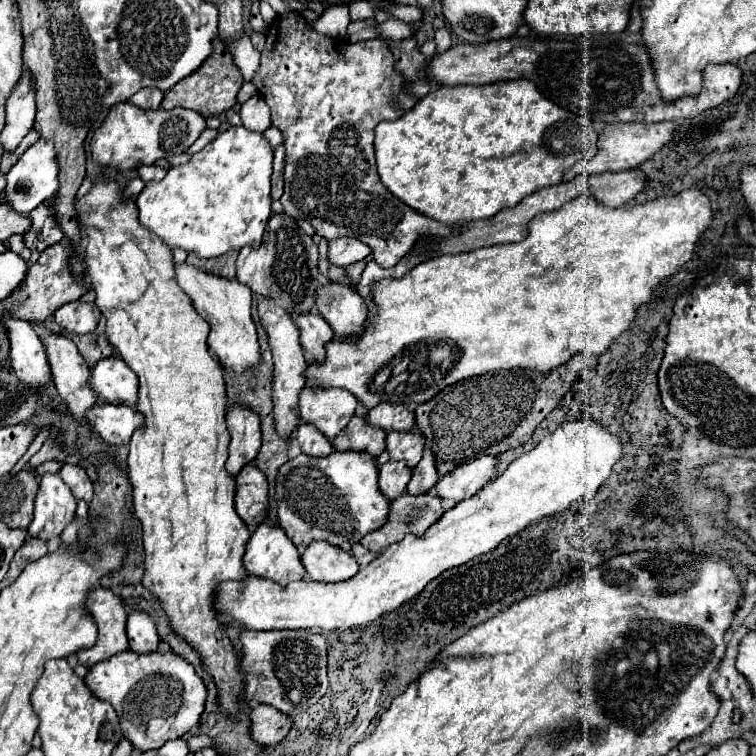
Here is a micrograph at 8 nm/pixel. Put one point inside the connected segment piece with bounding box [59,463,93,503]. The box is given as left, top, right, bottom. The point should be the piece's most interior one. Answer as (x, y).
(75, 476)

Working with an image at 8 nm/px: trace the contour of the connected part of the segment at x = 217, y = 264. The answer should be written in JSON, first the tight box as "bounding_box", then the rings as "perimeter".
{"bounding_box":[187,251,237,279],"perimeter":[[[229,251],[217,259],[199,259],[197,255],[187,255],[187,265],[193,265],[217,277],[235,279],[235,259],[237,259],[237,251]]]}

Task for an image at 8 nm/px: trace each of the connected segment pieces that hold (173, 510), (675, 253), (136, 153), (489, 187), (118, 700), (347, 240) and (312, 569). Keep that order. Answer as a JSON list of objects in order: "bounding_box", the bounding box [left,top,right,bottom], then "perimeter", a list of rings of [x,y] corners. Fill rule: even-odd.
[{"bounding_box":[75,179,261,715],"perimeter":[[[91,179],[91,183],[93,185],[89,193],[81,199],[75,199],[77,221],[87,241],[83,257],[85,277],[97,295],[95,305],[107,319],[109,343],[139,377],[137,411],[145,415],[145,427],[135,431],[135,435],[131,437],[127,455],[135,517],[141,521],[143,527],[143,585],[163,601],[163,609],[169,617],[171,629],[177,631],[177,635],[181,635],[201,653],[205,671],[213,675],[219,687],[219,703],[229,715],[235,715],[237,695],[243,689],[243,675],[235,649],[225,629],[219,627],[221,623],[217,621],[217,613],[213,611],[213,591],[221,581],[243,579],[247,575],[243,567],[243,553],[249,541],[249,531],[241,517],[235,513],[235,479],[231,475],[237,475],[243,465],[255,459],[261,445],[261,421],[259,415],[247,405],[233,403],[227,407],[221,365],[207,349],[209,325],[195,311],[191,299],[179,289],[175,281],[171,249],[165,247],[165,243],[157,239],[157,235],[137,223],[137,205],[133,199],[123,197],[123,187],[117,181]]]},{"bounding_box":[305,187,713,409],"perimeter":[[[695,187],[685,189],[685,191],[671,195],[671,197],[657,197],[653,201],[645,201],[641,205],[627,203],[625,207],[615,207],[615,209],[601,207],[601,203],[597,203],[597,199],[591,199],[589,195],[573,199],[557,211],[537,215],[537,219],[533,219],[533,223],[529,223],[529,235],[525,241],[511,243],[511,245],[503,243],[503,245],[483,247],[483,249],[469,251],[469,253],[433,257],[429,261],[419,263],[411,271],[407,271],[403,279],[379,281],[373,287],[373,301],[377,303],[377,315],[375,315],[373,329],[367,327],[365,333],[359,337],[359,343],[349,343],[349,341],[345,343],[345,341],[333,339],[327,345],[325,363],[315,363],[313,367],[307,367],[307,371],[305,371],[307,383],[323,385],[323,387],[343,387],[343,389],[351,391],[367,409],[371,409],[383,401],[387,401],[387,403],[425,403],[433,395],[437,395],[441,389],[445,389],[447,385],[453,385],[461,379],[483,375],[489,371],[501,371],[501,369],[507,371],[507,369],[523,367],[523,369],[537,369],[541,373],[549,373],[551,369],[565,365],[577,353],[603,355],[611,347],[611,343],[631,327],[631,323],[637,315],[637,309],[641,305],[649,303],[649,299],[653,297],[653,293],[661,285],[661,281],[675,275],[687,261],[691,261],[691,257],[699,245],[699,239],[703,237],[707,227],[711,227],[711,221],[713,221],[713,213],[709,207],[709,199],[705,193],[701,193]]]},{"bounding_box":[91,87,205,171],"perimeter":[[[145,87],[145,91],[137,91],[137,95],[133,95],[129,101],[131,103],[125,101],[113,107],[91,139],[93,161],[103,167],[127,171],[137,169],[139,165],[153,165],[157,159],[171,159],[185,153],[205,129],[205,117],[197,111],[181,107],[175,107],[171,111],[159,109],[163,101],[163,91],[157,91],[155,87]],[[139,107],[155,111],[141,111]]]},{"bounding_box":[373,79,597,225],"perimeter":[[[515,79],[483,87],[437,87],[399,119],[381,121],[375,127],[373,145],[381,183],[411,209],[443,225],[451,225],[455,221],[489,219],[503,207],[513,207],[533,191],[557,185],[577,159],[587,153],[593,155],[595,139],[597,133],[589,119],[573,117],[569,111],[545,99],[533,81]]]},{"bounding_box":[85,649,207,751],"perimeter":[[[127,649],[125,653],[117,653],[97,665],[93,665],[85,677],[85,683],[91,687],[91,691],[113,705],[119,721],[121,721],[121,733],[131,745],[139,751],[151,751],[163,747],[171,739],[183,737],[201,717],[207,689],[201,677],[195,673],[193,665],[189,665],[181,655],[169,651],[169,653],[135,653]]]},{"bounding_box":[329,237,371,267],"perimeter":[[[337,237],[337,239],[329,241],[329,261],[339,267],[357,263],[357,261],[365,259],[369,253],[371,253],[371,249],[355,237]]]},{"bounding_box":[301,543,359,581],"perimeter":[[[329,543],[309,545],[301,561],[313,581],[345,581],[359,571],[359,563],[351,553]]]}]

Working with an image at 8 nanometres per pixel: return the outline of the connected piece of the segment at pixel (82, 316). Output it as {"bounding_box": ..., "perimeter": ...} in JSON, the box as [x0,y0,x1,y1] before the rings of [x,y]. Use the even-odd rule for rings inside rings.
{"bounding_box":[55,299,97,335],"perimeter":[[[77,299],[59,307],[59,311],[55,313],[55,323],[63,327],[63,333],[77,333],[77,335],[91,333],[97,325],[93,303]]]}

